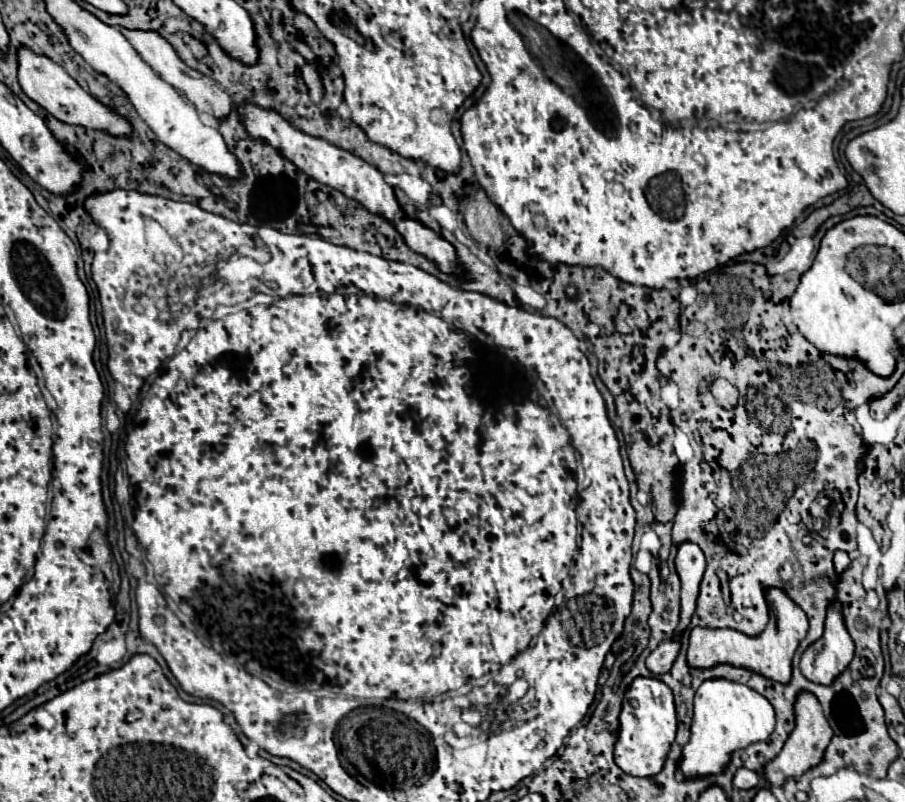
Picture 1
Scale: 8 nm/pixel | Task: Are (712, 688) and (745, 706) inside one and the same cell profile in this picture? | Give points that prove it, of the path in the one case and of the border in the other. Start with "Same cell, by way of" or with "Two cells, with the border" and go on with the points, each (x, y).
Same cell, by way of (728, 698)

